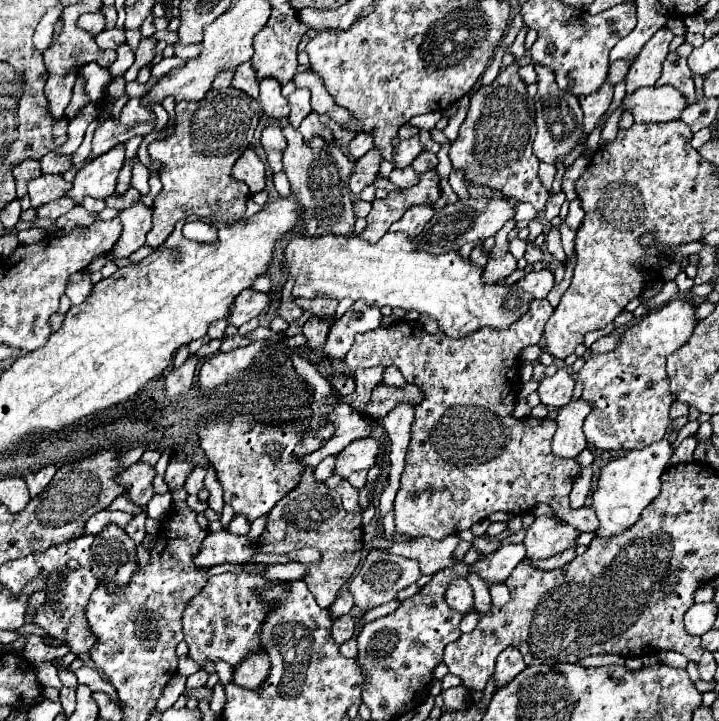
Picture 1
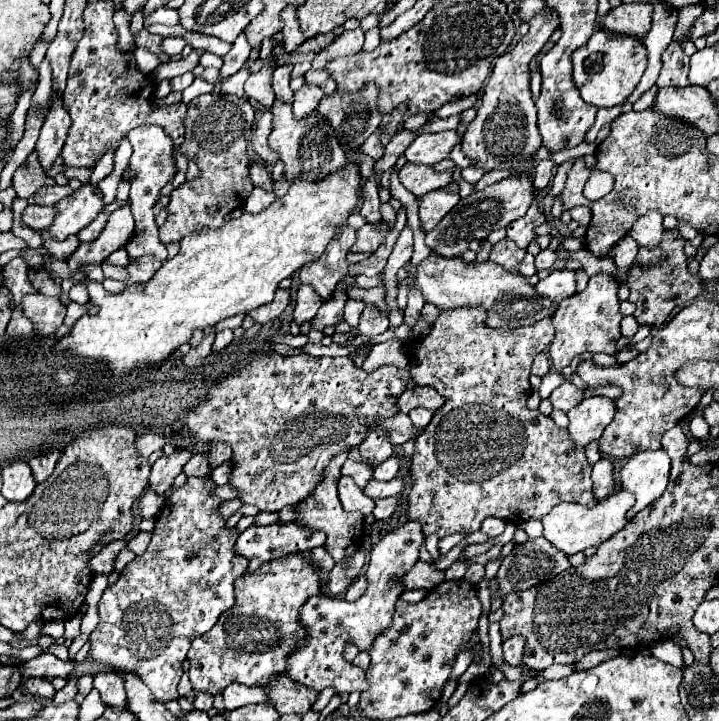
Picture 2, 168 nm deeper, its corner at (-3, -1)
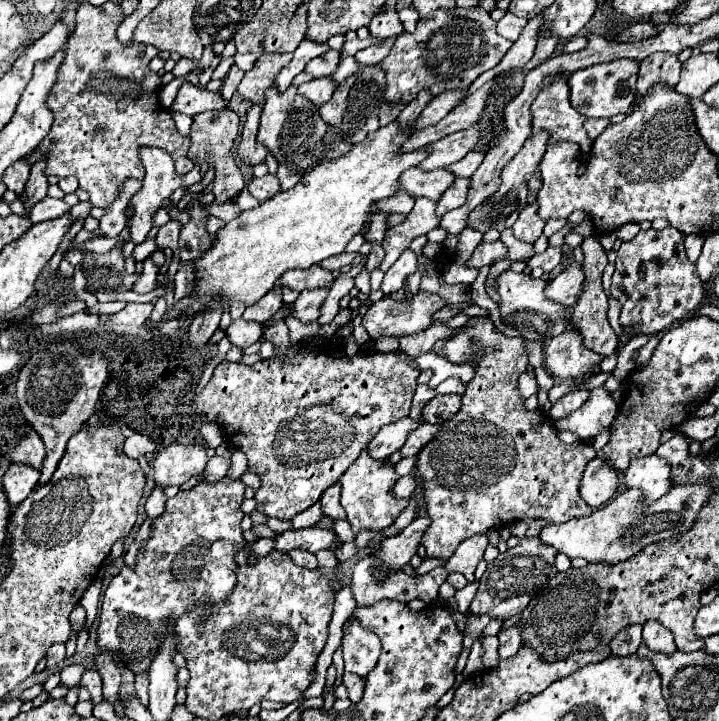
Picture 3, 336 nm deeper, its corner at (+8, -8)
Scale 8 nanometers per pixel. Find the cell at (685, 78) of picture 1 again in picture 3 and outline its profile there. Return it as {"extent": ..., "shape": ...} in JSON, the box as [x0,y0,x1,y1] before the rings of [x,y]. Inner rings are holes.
{"extent":[636,52,682,96],"shape":[[[658,52],[648,56],[648,60],[640,62],[640,72],[636,82],[638,96],[644,96],[658,82],[664,82],[674,88],[674,84],[680,80],[680,68],[682,68],[682,62],[674,54]]]}

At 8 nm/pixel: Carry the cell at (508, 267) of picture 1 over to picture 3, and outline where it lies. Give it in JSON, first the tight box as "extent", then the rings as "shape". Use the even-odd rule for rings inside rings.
{"extent":[512,202,546,242],"shape":[[[534,202],[520,212],[512,230],[514,230],[514,236],[522,242],[536,242],[544,230],[544,224],[546,222],[538,216],[538,204]]]}

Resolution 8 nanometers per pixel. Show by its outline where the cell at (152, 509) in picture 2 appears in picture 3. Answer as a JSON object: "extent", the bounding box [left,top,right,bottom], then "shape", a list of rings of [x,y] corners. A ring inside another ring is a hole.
{"extent":[146,488,166,518],"shape":[[[156,488],[154,494],[150,494],[150,498],[146,500],[146,512],[150,518],[154,516],[160,516],[166,508],[166,496],[164,496],[164,490],[162,488]]]}

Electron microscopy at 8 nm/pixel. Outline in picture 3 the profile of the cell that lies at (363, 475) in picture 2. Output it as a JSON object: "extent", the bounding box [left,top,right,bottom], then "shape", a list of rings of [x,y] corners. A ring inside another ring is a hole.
{"extent":[340,450,408,534],"shape":[[[362,450],[362,456],[344,472],[340,478],[342,494],[340,504],[346,510],[346,520],[352,526],[352,532],[358,534],[360,530],[374,530],[374,528],[388,528],[394,524],[398,514],[408,506],[408,498],[394,498],[392,488],[398,476],[394,472],[394,464],[390,460],[374,460],[368,450]]]}

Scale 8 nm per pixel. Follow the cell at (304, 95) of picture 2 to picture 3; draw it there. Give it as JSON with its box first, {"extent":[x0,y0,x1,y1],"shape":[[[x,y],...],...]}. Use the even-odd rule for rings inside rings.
{"extent":[298,76,338,104],"shape":[[[326,76],[326,78],[314,78],[314,80],[298,86],[298,94],[306,96],[314,104],[324,104],[324,102],[328,102],[332,98],[336,86],[338,84],[330,76]]]}

